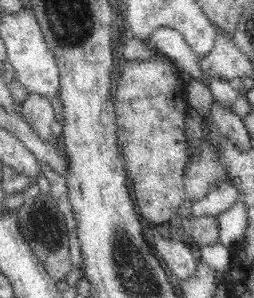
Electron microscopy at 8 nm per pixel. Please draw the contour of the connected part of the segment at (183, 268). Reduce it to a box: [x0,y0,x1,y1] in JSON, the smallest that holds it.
[153,226,199,280]

